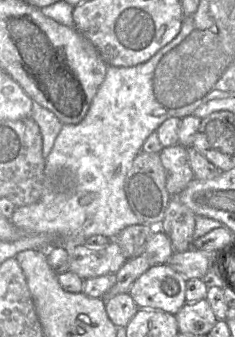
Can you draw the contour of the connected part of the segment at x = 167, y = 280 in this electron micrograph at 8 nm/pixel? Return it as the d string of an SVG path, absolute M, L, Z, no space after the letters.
M167 263L151 266L131 285L128 293L139 308L159 309L176 315L186 304L187 280Z

